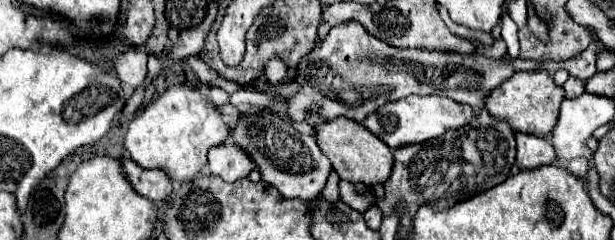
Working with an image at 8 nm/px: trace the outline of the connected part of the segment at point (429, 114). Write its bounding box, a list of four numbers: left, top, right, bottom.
[364,95,474,149]

